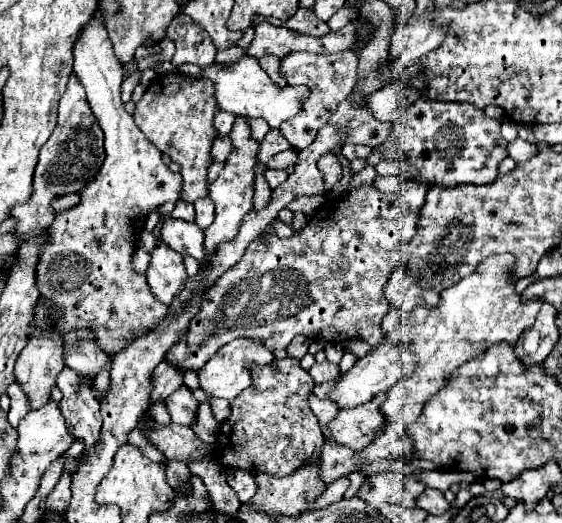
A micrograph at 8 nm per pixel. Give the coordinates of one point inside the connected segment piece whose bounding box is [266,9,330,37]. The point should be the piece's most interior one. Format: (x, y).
(304, 22)

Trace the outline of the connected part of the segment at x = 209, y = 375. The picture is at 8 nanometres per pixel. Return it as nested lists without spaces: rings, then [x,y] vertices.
[[[236,339],[228,345],[224,345],[198,373],[198,381],[200,381],[200,389],[204,389],[206,395],[210,397],[224,397],[228,401],[232,401],[242,389],[250,387],[252,379],[250,379],[250,371],[248,371],[248,363],[256,363],[256,365],[268,365],[274,361],[272,351],[268,351],[262,343],[252,341],[252,339]]]

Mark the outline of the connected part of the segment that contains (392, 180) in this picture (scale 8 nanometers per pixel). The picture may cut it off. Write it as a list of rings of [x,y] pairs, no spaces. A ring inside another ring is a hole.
[[[377,176],[374,184],[381,192],[397,193],[403,186],[404,181],[399,176]]]

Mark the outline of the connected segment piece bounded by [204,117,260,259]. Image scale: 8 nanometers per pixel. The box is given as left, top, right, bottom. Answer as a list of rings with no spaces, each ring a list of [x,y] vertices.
[[[236,117],[234,129],[230,133],[230,139],[234,143],[234,151],[230,153],[226,167],[216,177],[216,181],[210,185],[210,199],[216,205],[216,221],[204,231],[206,235],[206,259],[214,255],[218,243],[232,239],[238,233],[238,227],[242,223],[242,217],[252,209],[252,183],[254,183],[254,165],[256,165],[256,153],[258,143],[250,139],[250,127],[246,123],[246,117]]]

